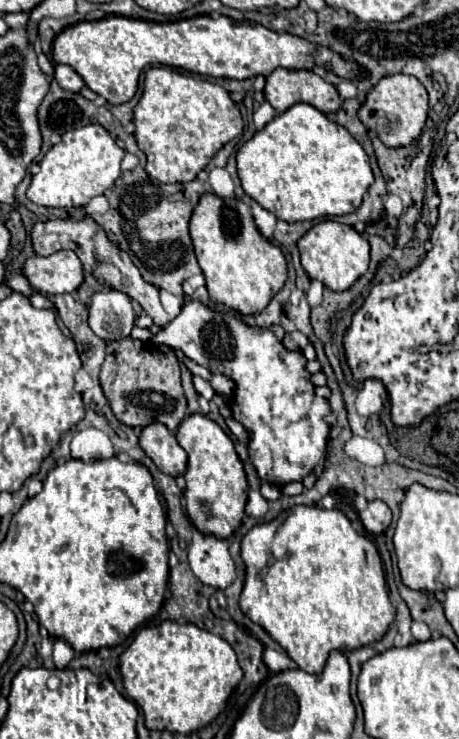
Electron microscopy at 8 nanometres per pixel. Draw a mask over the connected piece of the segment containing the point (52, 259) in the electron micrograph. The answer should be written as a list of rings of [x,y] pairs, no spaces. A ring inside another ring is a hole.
[[[59,250],[47,258],[31,256],[21,270],[31,288],[43,296],[75,292],[83,282],[83,266],[71,250]]]

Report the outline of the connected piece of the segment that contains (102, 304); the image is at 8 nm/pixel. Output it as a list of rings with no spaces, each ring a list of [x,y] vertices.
[[[111,288],[93,294],[89,304],[89,326],[103,340],[127,338],[135,326],[131,298]]]

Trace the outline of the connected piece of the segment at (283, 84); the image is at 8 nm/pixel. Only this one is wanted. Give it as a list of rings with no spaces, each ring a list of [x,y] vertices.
[[[277,68],[267,76],[263,92],[277,112],[285,112],[297,102],[311,104],[323,114],[337,112],[341,106],[335,86],[311,70]]]

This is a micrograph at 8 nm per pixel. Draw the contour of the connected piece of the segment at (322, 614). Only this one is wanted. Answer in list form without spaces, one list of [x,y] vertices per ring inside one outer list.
[[[295,506],[267,524],[253,526],[241,542],[241,556],[247,568],[239,600],[241,612],[265,628],[303,672],[319,674],[331,650],[355,650],[371,644],[395,620],[395,608],[385,590],[385,574],[375,544],[359,536],[339,510]]]

